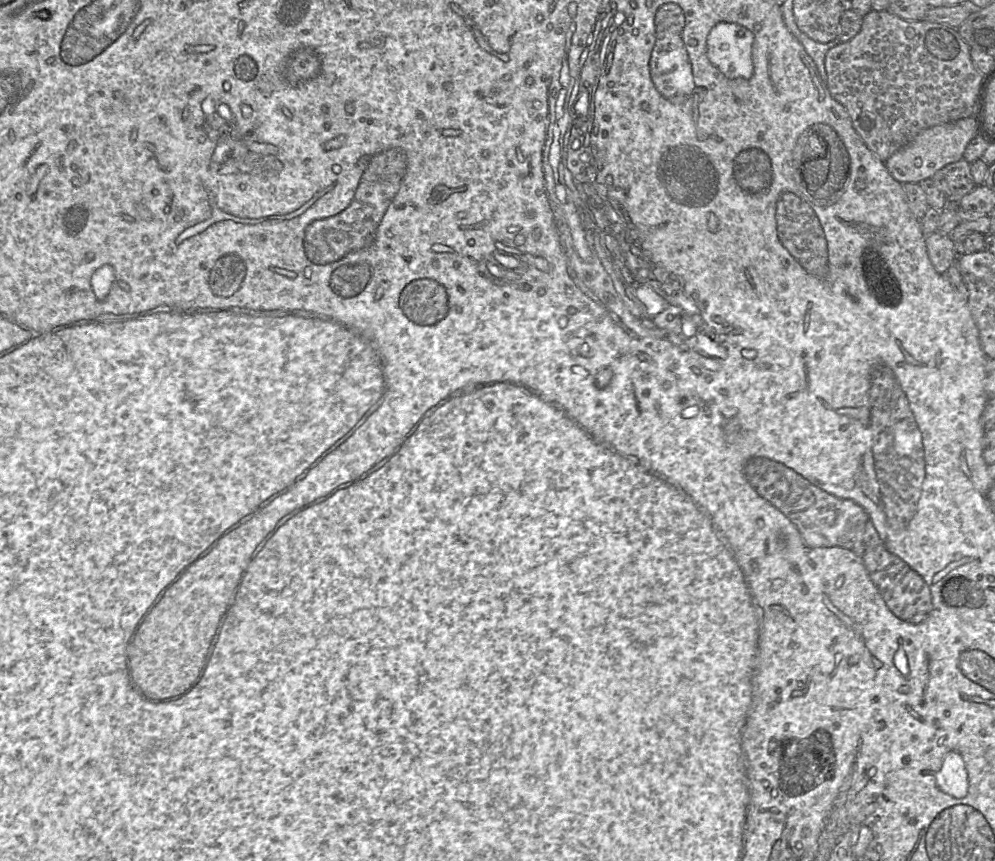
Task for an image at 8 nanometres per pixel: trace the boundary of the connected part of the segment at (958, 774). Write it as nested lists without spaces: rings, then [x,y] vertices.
[[[947,755],[936,773],[939,789],[954,797],[963,798],[968,793],[969,781],[965,763],[959,756]]]

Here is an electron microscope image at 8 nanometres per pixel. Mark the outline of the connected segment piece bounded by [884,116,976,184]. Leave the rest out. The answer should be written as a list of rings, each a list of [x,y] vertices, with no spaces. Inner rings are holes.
[[[962,118],[927,128],[917,134],[909,143],[893,153],[885,162],[890,175],[900,184],[919,183],[944,166],[963,159],[968,143],[976,137],[975,122],[972,118]]]

